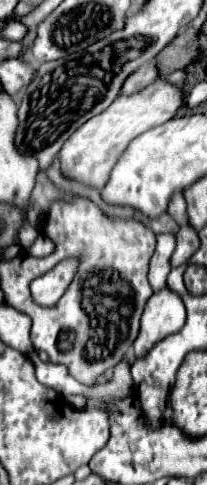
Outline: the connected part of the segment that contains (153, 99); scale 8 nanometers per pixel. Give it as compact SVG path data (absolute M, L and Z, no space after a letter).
M157 78L153 84L143 88L141 92L135 92L131 96L117 96L111 106L107 106L101 114L89 118L85 124L81 124L73 136L61 146L59 150L59 162L61 162L61 174L69 180L77 180L85 186L103 188L103 182L107 182L107 176L111 168L115 166L115 160L119 152L133 140L135 136L147 132L153 126L159 126L167 120L171 120L177 110L183 106L183 94L177 86Z

